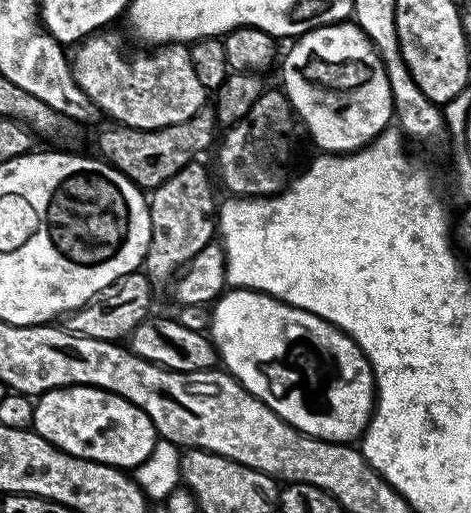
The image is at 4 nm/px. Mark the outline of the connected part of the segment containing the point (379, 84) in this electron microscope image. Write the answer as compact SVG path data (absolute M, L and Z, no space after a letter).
M338 23L336 25L318 25L316 29L301 34L293 45L280 58L283 92L293 106L294 114L305 124L307 132L313 136L318 150L329 155L344 155L364 149L385 129L390 128L394 120L393 96L387 79L385 62L372 43L368 33L360 24Z

